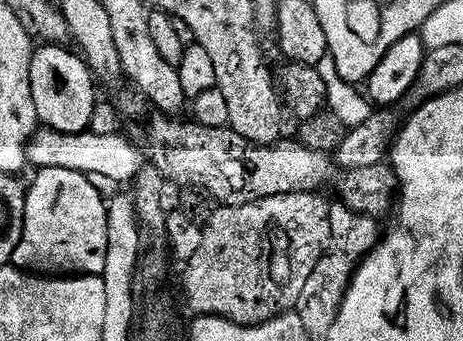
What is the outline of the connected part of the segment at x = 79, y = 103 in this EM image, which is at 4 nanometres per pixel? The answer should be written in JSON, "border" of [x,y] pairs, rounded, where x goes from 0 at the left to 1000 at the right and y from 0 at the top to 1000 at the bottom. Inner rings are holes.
{"border":[[[93,135],[78,150],[67,185],[71,299],[80,299],[86,367],[99,370],[112,387],[166,393],[194,378],[210,302],[210,235],[177,161],[160,150],[143,152],[145,147],[136,135]]]}

